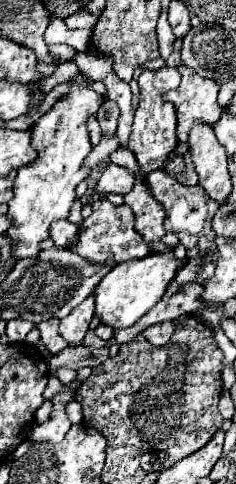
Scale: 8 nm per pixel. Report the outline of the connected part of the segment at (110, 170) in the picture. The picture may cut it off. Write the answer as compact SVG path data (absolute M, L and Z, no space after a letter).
M111 163L111 165L103 171L101 179L97 181L93 193L95 193L95 195L101 195L101 197L105 197L105 195L109 195L109 193L127 195L127 191L131 191L133 183L135 183L135 175L133 175L131 171L127 171L127 169L119 167L119 165L113 165L113 163Z

